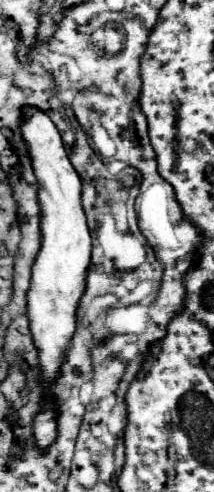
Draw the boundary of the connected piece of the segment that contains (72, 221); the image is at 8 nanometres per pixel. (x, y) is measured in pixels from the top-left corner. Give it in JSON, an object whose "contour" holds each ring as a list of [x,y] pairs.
{"contour":[[[26,107],[22,123],[22,135],[28,143],[34,173],[38,177],[38,201],[40,201],[40,227],[42,227],[42,247],[32,267],[32,285],[28,291],[28,317],[34,345],[38,349],[40,367],[44,369],[44,383],[52,381],[60,371],[68,341],[76,331],[76,305],[84,293],[86,271],[90,265],[92,237],[86,225],[86,215],[80,205],[82,181],[72,169],[68,155],[64,151],[60,133],[52,119],[34,109]]]}

